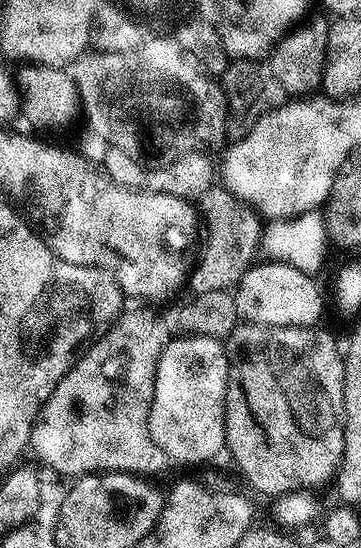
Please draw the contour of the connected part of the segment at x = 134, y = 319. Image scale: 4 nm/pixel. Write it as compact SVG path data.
M134 306L131 310L123 311L121 317L115 320L114 325L99 338L95 344L90 345L79 355L74 361L73 366L68 370L68 374L64 374L64 378L56 386L56 390L52 390L52 394L48 398L48 402L38 414L38 421L34 424L34 429L30 435L29 447L34 448L34 452L51 468L54 472L59 472L62 476L70 476L69 478L77 478L87 474L101 474L103 472L128 472L137 474L142 478L150 478L153 472L162 472L168 465L168 458L164 454L164 450L160 450L160 446L156 446L156 442L152 442L152 434L150 433L150 407L152 406L152 398L154 397L154 383L156 382L156 370L160 362L160 354L170 343L172 333L170 328L157 316L154 312L149 312L149 307Z

